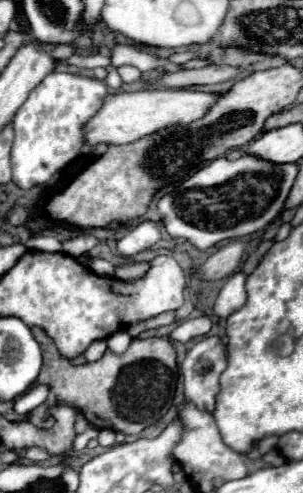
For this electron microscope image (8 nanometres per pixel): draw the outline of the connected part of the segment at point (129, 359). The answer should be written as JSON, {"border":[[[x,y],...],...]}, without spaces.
{"border":[[[35,326],[31,332],[43,350],[43,368],[37,384],[41,380],[41,384],[49,388],[47,406],[73,406],[81,410],[97,430],[109,428],[133,436],[155,424],[171,408],[177,384],[177,364],[175,348],[169,338],[133,338],[125,354],[113,354],[107,350],[97,362],[73,366],[59,354],[43,328]]]}

